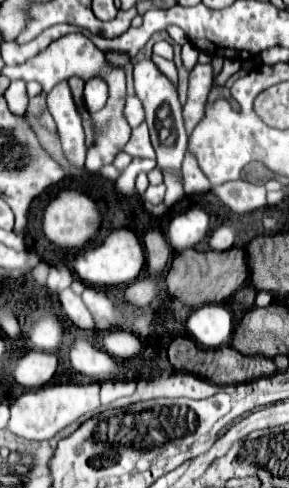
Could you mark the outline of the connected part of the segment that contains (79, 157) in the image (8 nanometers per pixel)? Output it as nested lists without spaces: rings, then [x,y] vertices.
[[[62,82],[48,92],[48,110],[56,122],[68,162],[74,166],[84,166],[86,134],[78,108],[70,96],[68,82]]]

